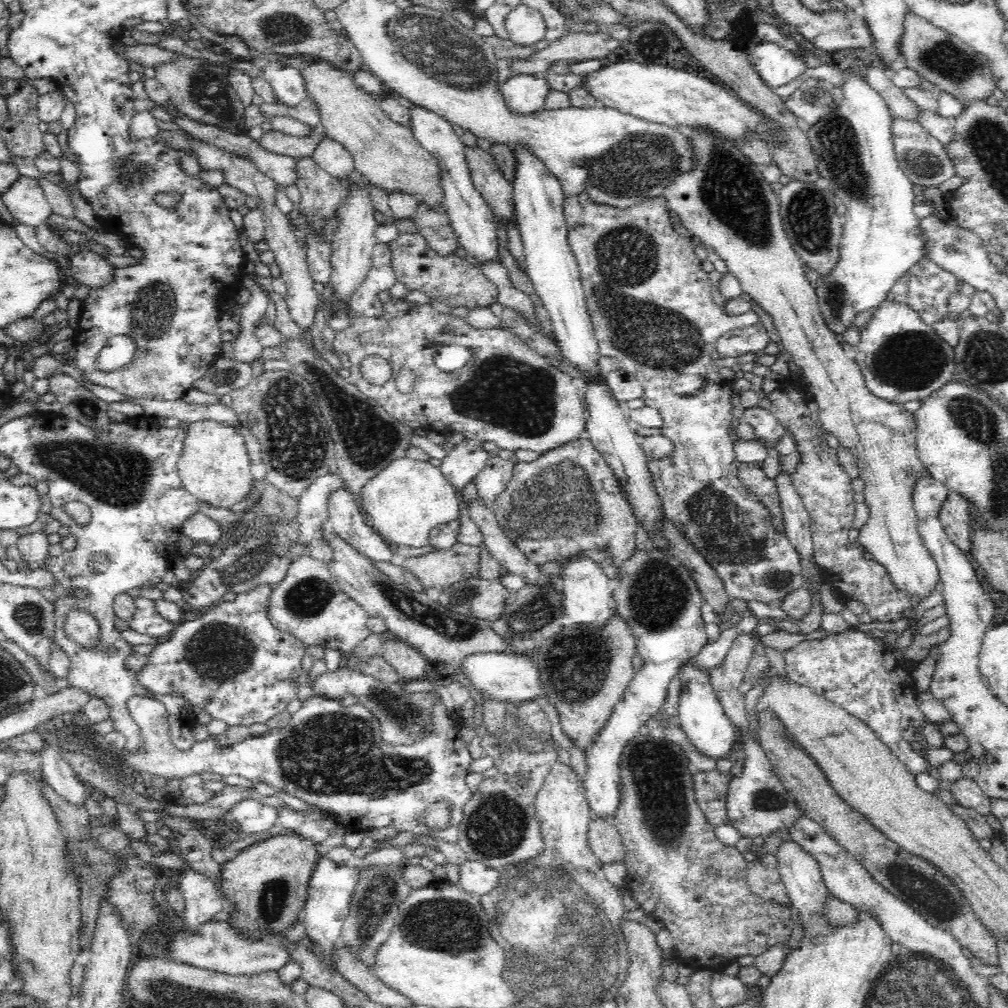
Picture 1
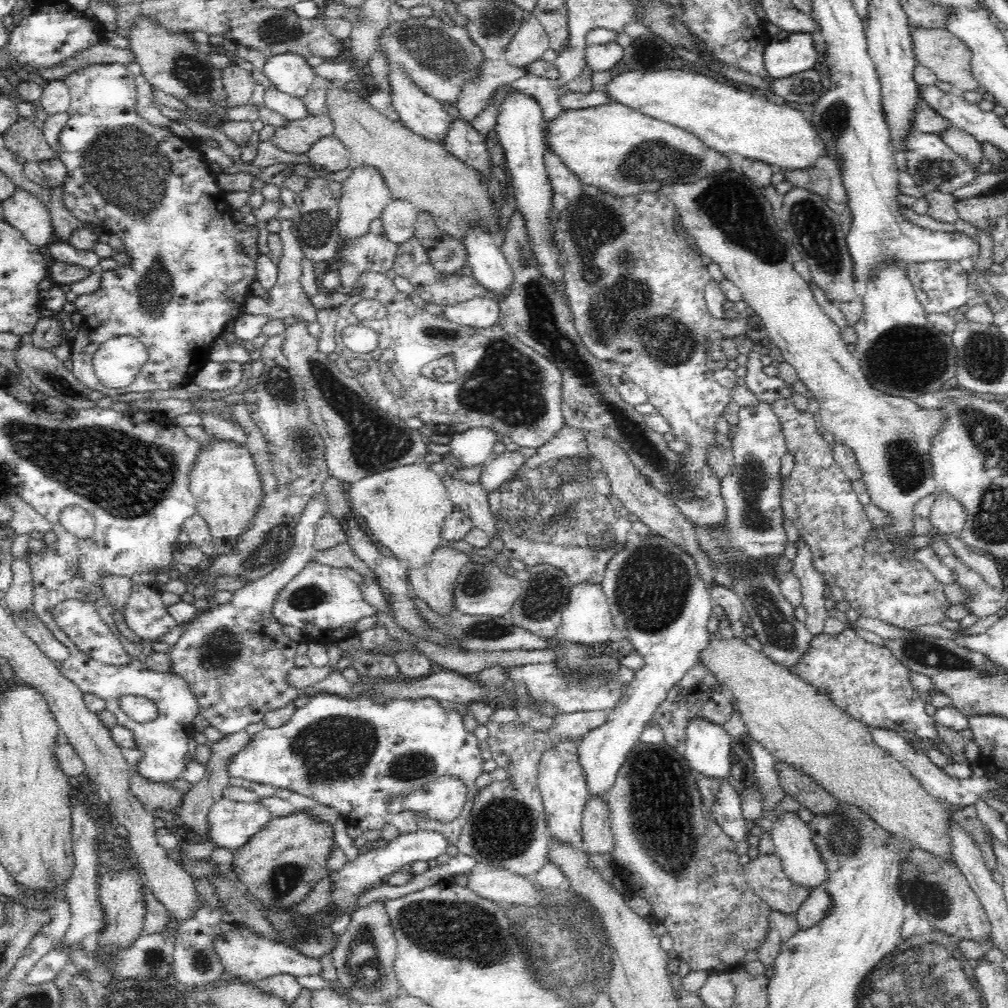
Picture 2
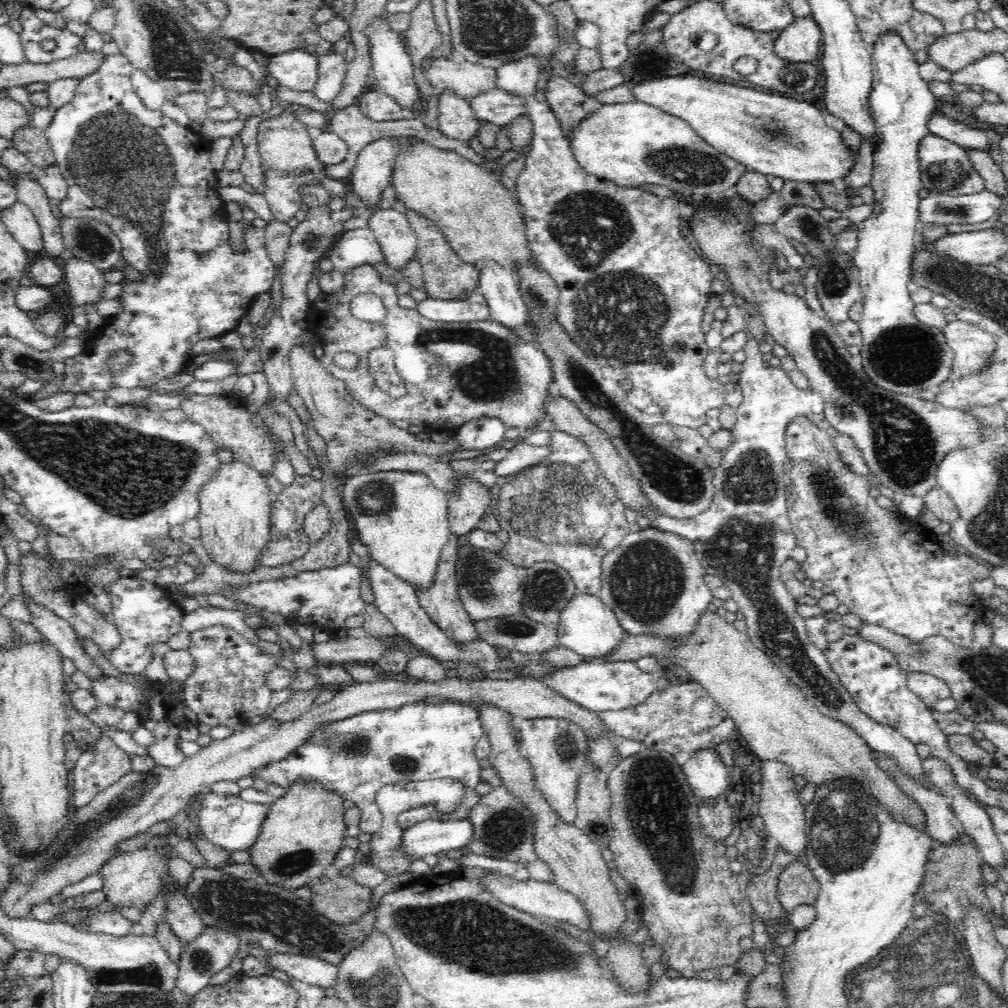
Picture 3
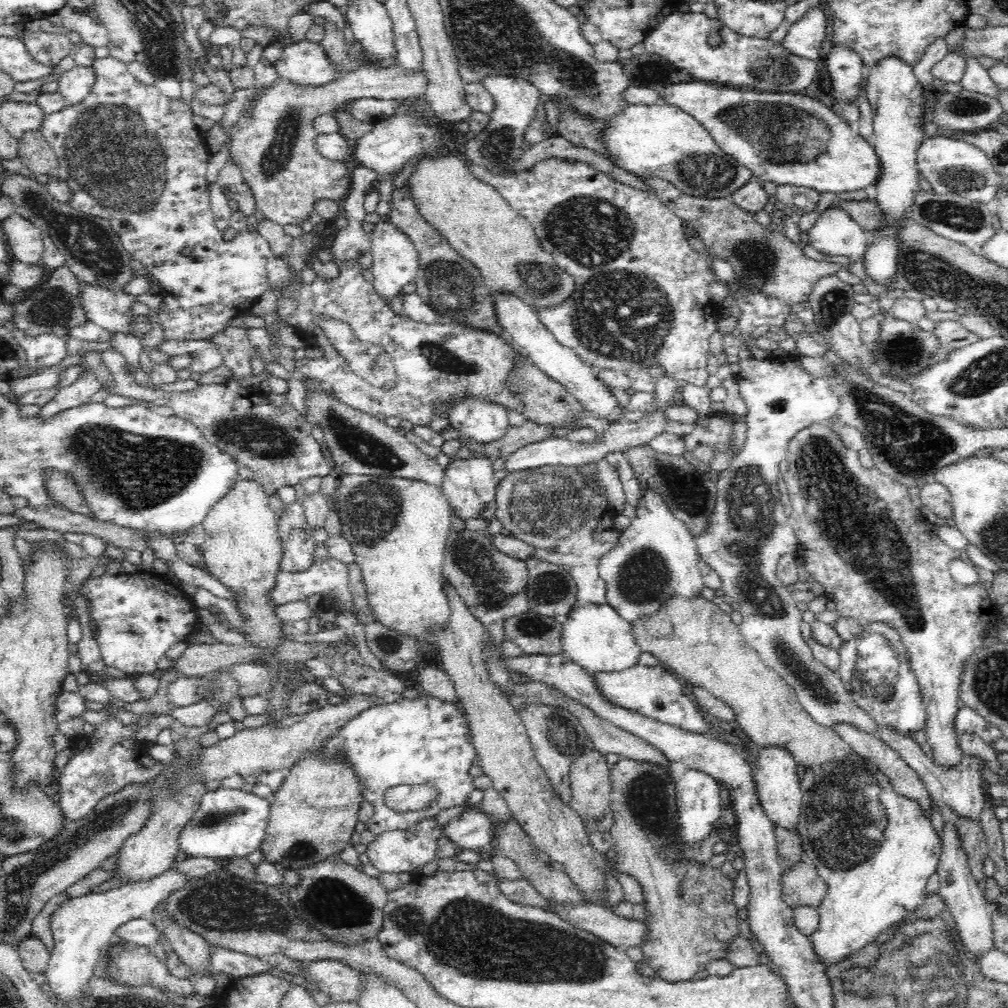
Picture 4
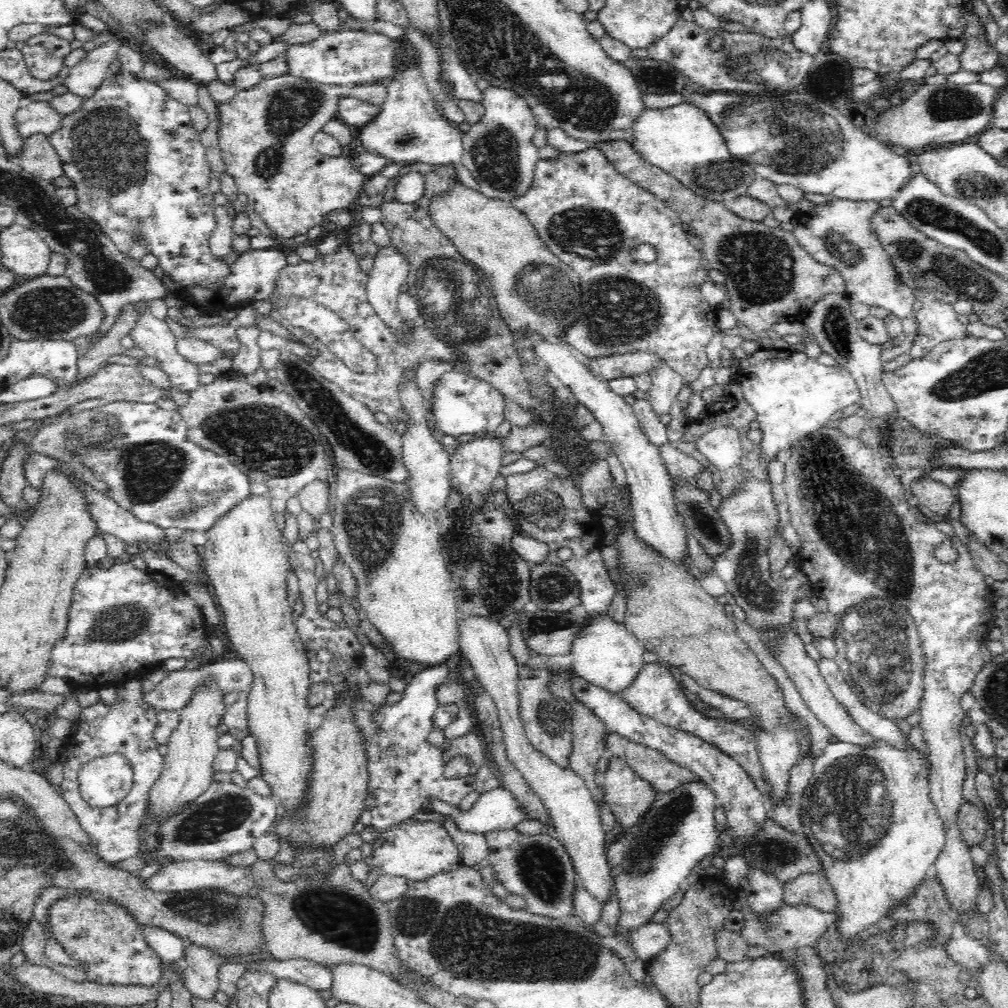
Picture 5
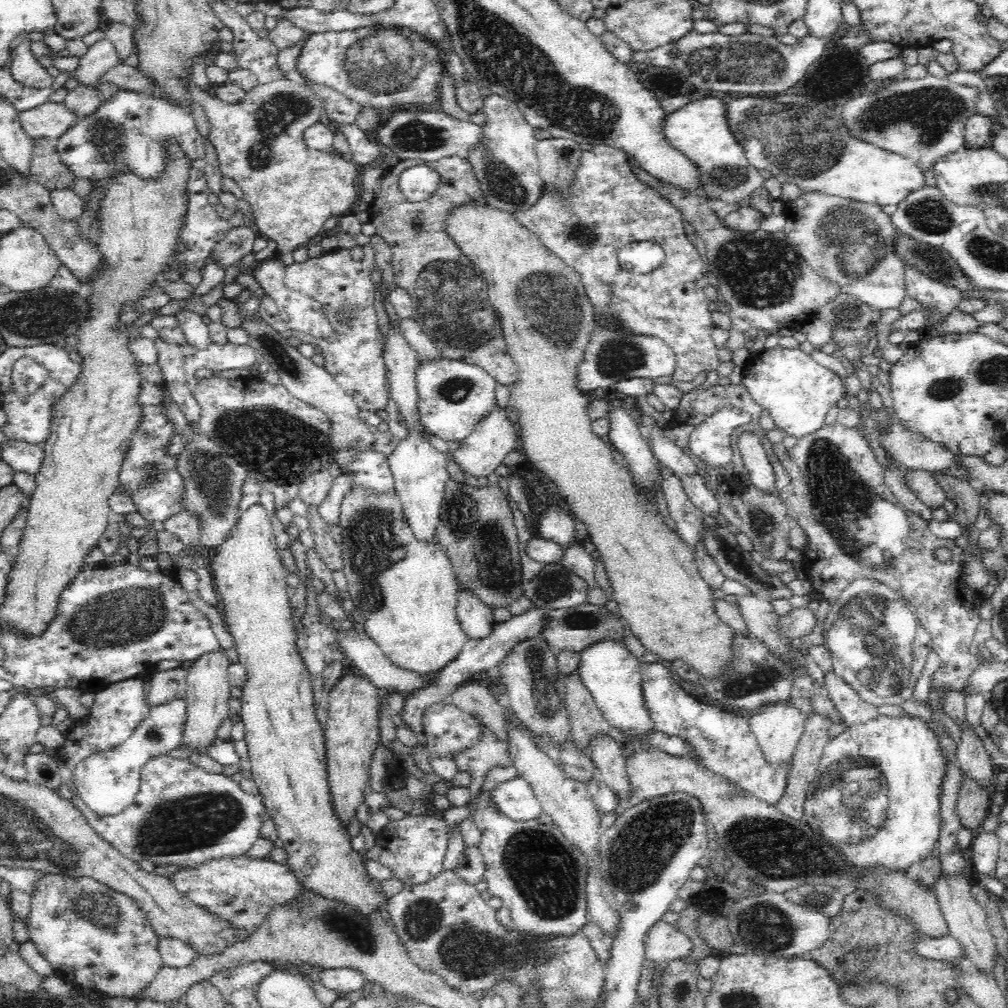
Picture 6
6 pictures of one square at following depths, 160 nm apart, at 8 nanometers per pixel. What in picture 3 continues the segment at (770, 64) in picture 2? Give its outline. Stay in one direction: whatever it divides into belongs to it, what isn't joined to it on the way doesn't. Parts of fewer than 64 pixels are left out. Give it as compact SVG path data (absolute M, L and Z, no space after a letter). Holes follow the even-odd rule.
M811 14L805 17L796 19L792 24L788 24L782 30L780 37L775 40L774 51L776 51L778 57L786 59L786 61L790 61L791 63L818 61L820 44L822 44L822 32Z

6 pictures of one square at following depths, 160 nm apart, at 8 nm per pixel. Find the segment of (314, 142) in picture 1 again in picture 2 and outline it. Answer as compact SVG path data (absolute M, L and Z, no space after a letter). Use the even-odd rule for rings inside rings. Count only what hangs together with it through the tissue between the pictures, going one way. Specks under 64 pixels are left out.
M328 110L322 114L310 115L300 122L286 122L288 128L279 126L269 130L276 140L274 145L287 153L307 154L310 146L319 138L334 132L334 121Z

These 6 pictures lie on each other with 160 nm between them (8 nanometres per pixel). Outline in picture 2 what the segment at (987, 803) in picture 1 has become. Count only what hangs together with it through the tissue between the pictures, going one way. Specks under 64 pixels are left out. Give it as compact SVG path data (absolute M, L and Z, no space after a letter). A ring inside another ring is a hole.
M865 725L865 728L867 728L867 732L870 733L871 740L874 741L876 746L886 750L894 760L898 761L899 764L906 768L930 796L939 799L949 807L961 808L963 806L974 805L976 800L980 799L982 796L986 797L991 790L998 790L998 788L1003 787L998 781L986 776L980 778L956 778L948 775L948 773L944 772L941 768L932 764L927 752L916 750L909 738L898 730L872 727L872 725Z

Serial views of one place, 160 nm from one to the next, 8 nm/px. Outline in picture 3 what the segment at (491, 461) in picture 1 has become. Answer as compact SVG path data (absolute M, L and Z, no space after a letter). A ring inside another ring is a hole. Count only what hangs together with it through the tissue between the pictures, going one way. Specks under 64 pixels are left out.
M518 444L509 450L508 455L496 463L493 470L497 477L507 477L521 470L536 466L553 454L552 446L534 446L534 444Z

